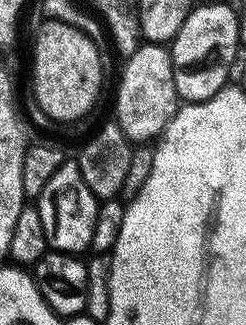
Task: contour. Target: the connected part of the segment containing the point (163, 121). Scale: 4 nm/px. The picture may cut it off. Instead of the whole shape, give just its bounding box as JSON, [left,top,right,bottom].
[115,42,179,145]

